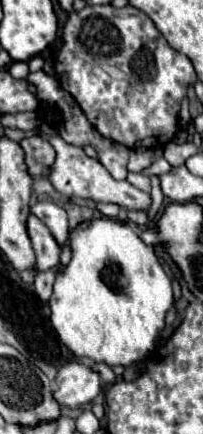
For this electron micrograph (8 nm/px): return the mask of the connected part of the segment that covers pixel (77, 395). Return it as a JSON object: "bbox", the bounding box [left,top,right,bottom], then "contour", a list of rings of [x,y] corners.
{"bbox":[53,362,101,408],"contour":[[[67,362],[59,368],[55,384],[57,388],[53,390],[53,398],[65,408],[79,408],[93,402],[101,392],[101,376],[83,362]]]}

